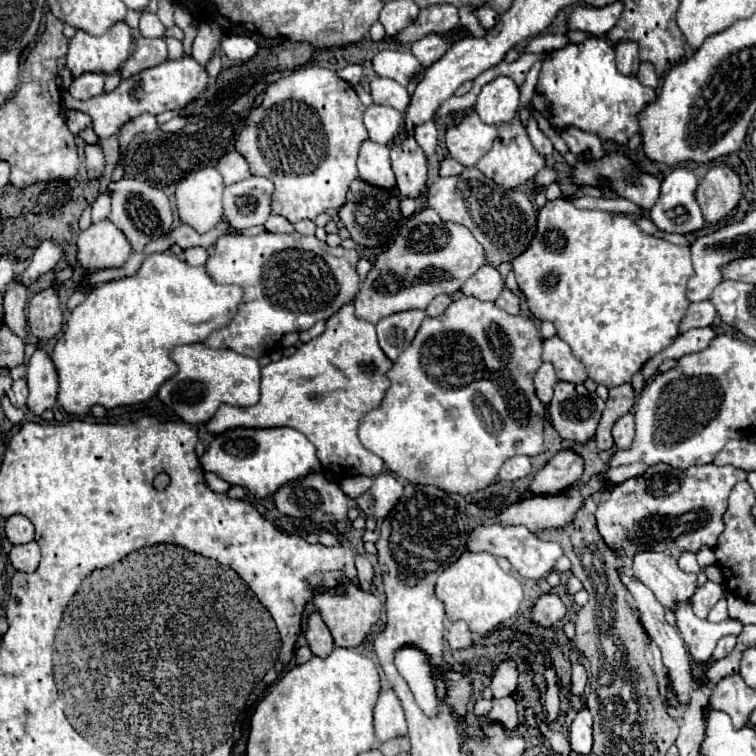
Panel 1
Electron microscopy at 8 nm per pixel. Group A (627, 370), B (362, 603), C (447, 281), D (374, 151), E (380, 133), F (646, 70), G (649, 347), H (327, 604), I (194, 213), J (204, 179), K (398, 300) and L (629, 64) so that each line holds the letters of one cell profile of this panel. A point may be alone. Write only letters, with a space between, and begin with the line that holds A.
A G
B H
C K
D
E
F
I J
L

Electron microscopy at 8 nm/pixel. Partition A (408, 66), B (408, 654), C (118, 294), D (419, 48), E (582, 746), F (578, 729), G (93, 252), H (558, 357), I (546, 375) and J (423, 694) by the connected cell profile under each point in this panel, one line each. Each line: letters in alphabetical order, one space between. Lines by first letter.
A
B J
C
D
E F
G
H
I

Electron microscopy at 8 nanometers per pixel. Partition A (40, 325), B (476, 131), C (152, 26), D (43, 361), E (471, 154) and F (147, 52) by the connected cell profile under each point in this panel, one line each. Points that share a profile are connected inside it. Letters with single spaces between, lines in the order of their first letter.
A
B E
C
D
F

